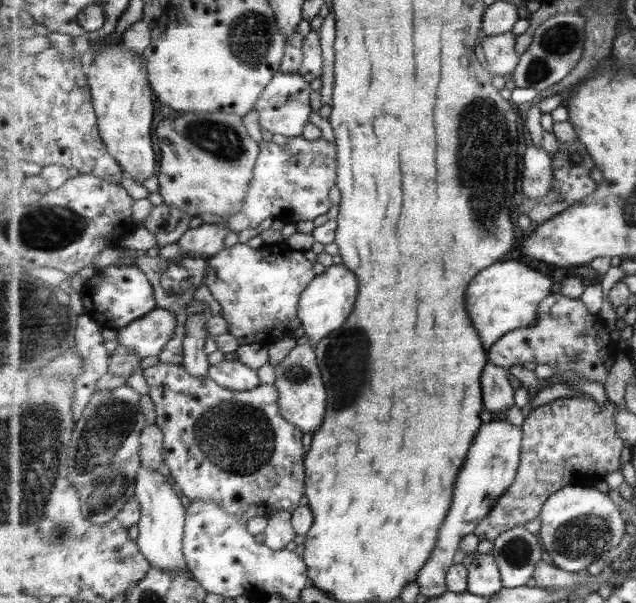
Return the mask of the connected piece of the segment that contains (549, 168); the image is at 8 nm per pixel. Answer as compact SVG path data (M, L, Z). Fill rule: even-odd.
M529 146L524 156L524 194L529 198L543 198L552 191L555 181L554 156L543 146Z

